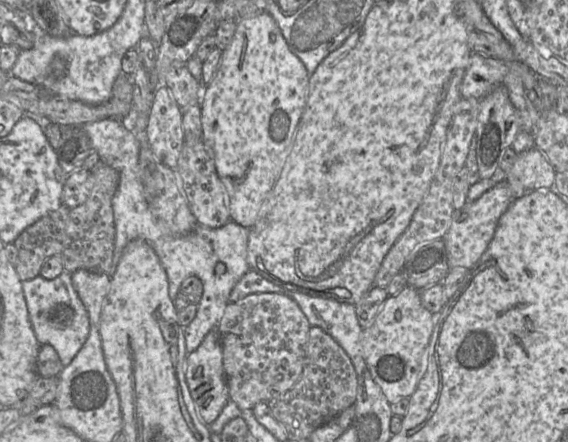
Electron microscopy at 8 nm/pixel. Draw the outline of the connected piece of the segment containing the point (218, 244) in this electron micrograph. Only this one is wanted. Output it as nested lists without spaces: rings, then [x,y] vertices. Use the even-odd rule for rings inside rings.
[[[103,119],[86,123],[85,128],[91,146],[100,160],[119,173],[119,183],[112,198],[115,224],[115,242],[112,264],[108,275],[115,273],[125,246],[132,240],[147,242],[156,252],[168,278],[168,295],[174,302],[180,285],[189,276],[198,277],[203,284],[203,293],[197,304],[197,312],[189,325],[184,327],[186,352],[191,353],[201,344],[212,329],[217,328],[224,310],[229,303],[229,295],[235,284],[250,269],[247,262],[247,245],[250,228],[234,221],[228,221],[219,228],[208,228],[197,224],[188,234],[173,236],[152,215],[144,193],[139,168],[139,142],[134,131],[127,130],[119,119]]]

